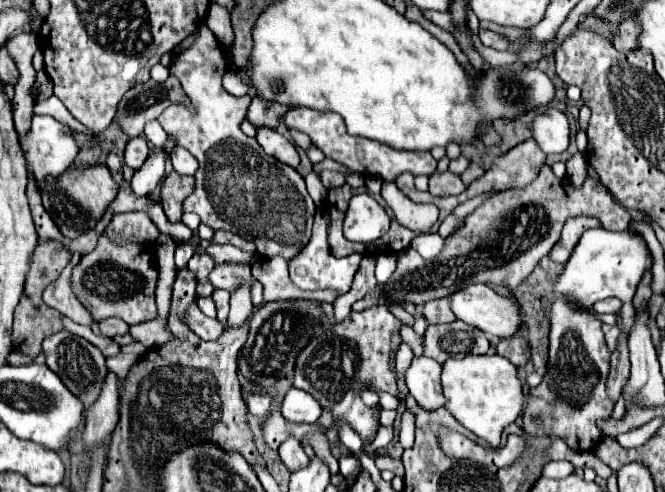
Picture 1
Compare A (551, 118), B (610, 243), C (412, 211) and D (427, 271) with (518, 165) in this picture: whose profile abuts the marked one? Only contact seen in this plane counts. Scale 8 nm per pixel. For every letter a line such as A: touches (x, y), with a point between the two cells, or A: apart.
A: touches (539, 146)
B: apart
C: touches (438, 212)
D: touches (525, 185)

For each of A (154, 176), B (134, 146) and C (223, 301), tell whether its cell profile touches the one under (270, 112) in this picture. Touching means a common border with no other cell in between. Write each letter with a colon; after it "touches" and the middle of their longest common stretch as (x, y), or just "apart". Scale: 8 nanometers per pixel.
A: apart
B: apart
C: apart

